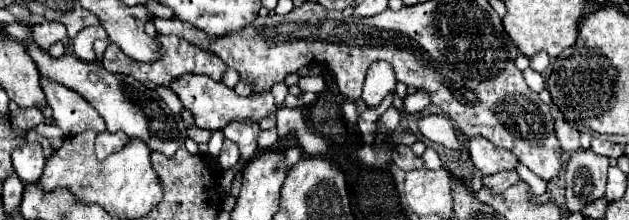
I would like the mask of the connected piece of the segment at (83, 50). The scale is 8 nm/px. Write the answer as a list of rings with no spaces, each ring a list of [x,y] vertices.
[[[86,26],[76,34],[76,38],[72,40],[72,46],[74,46],[74,52],[80,60],[86,60],[86,62],[96,60],[96,54],[92,48],[94,40],[108,40],[106,30],[102,26]]]

